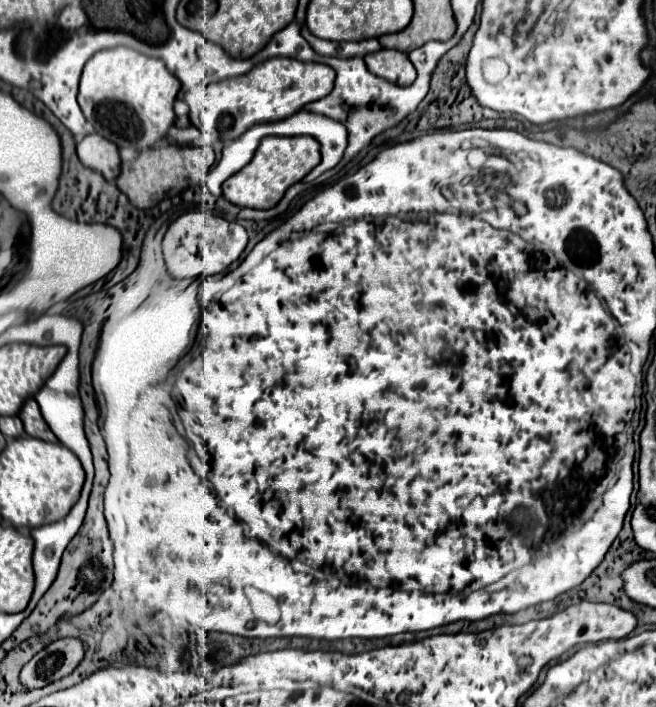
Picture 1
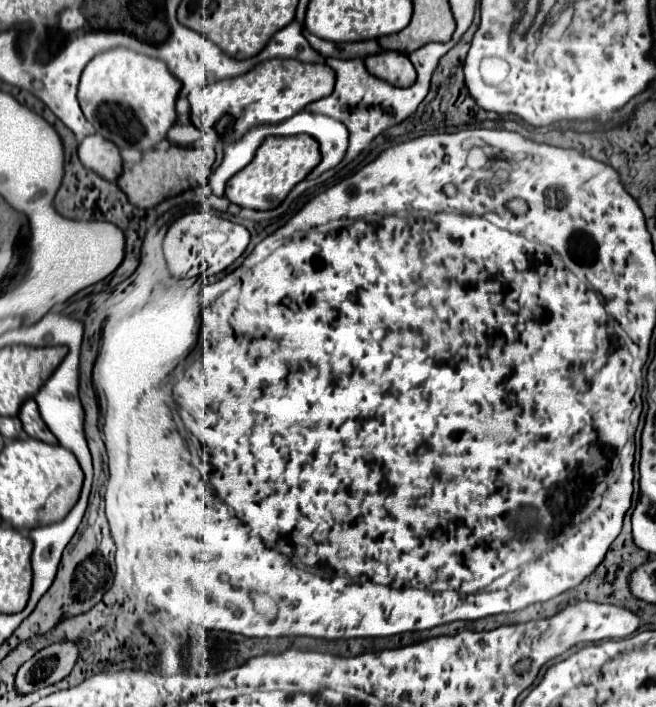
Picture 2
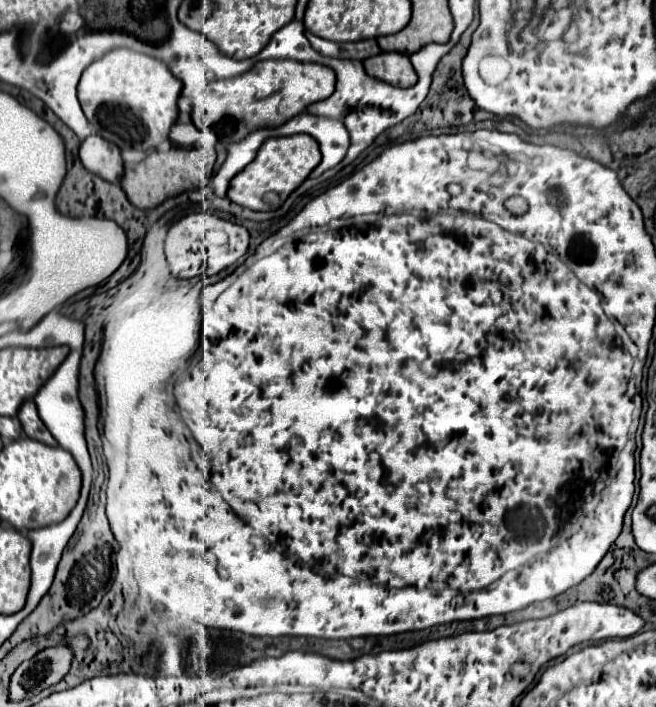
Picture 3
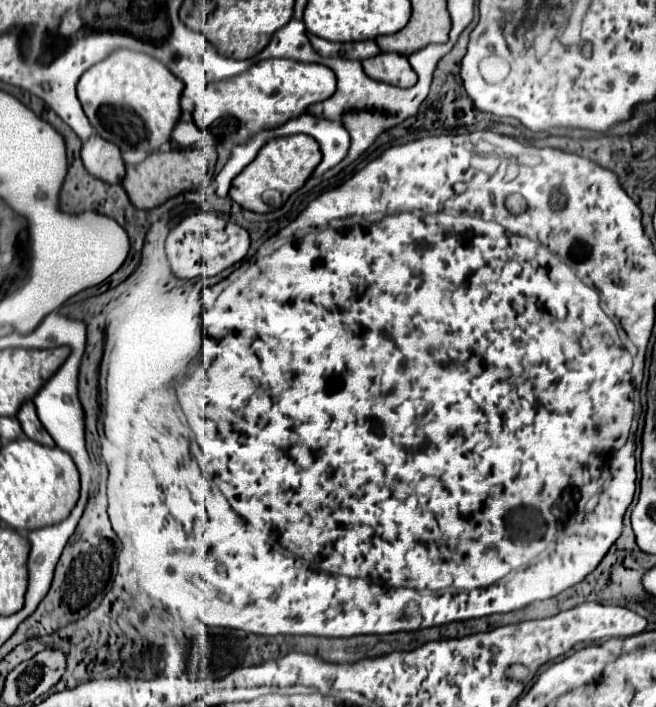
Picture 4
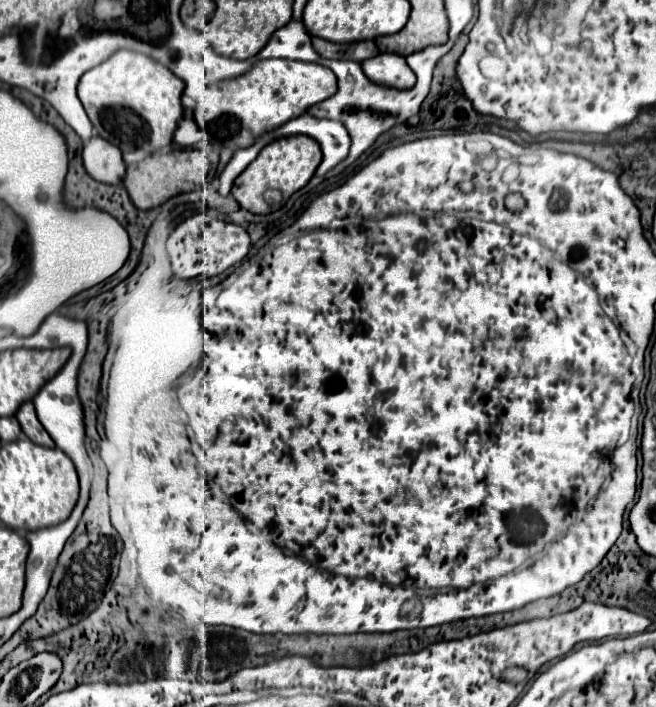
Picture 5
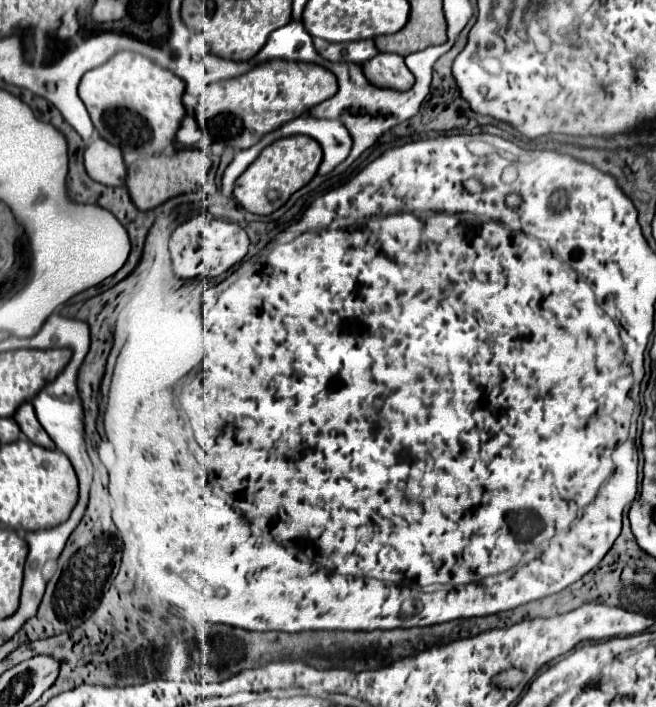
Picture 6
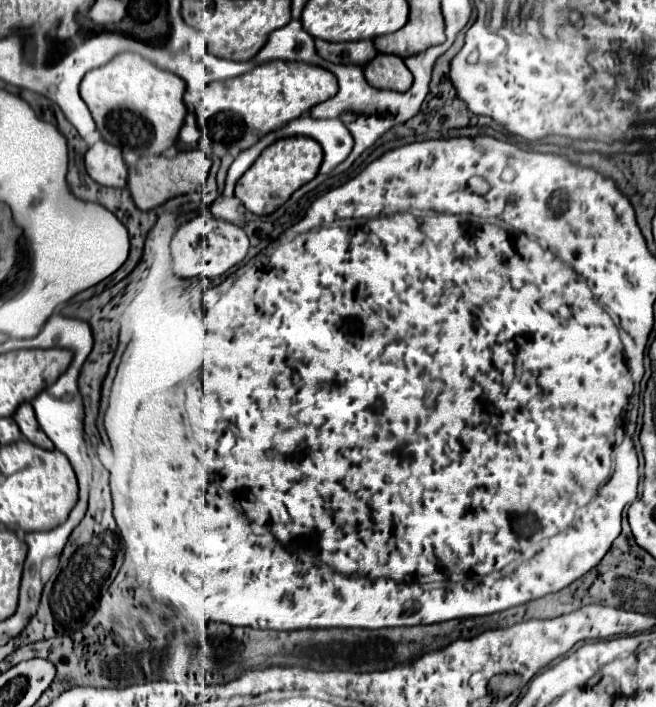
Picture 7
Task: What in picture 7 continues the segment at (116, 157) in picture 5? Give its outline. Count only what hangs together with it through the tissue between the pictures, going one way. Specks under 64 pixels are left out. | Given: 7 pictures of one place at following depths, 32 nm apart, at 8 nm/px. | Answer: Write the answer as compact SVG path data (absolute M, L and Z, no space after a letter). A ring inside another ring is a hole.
M98 140L96 144L92 144L84 156L84 164L86 164L86 172L88 176L92 176L92 180L96 180L98 184L104 186L114 186L114 188L124 188L126 186L126 176L128 176L128 168L122 160L122 152L120 148Z

